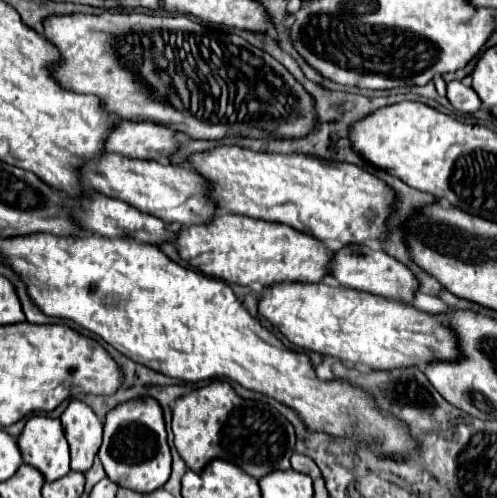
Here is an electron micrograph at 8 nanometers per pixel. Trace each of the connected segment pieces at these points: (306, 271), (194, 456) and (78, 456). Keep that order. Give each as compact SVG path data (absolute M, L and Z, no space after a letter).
M217 214L211 224L189 226L179 232L175 246L181 258L203 272L239 286L271 286L277 282L321 282L329 274L333 252L317 238L291 226L253 220L239 214Z
M211 382L177 398L171 430L179 456L193 472L201 472L211 460L221 456L257 480L273 470L291 468L289 458L295 448L293 426L275 408L271 420L267 404L239 398L227 382Z
M71 400L61 414L61 424L71 448L71 470L87 472L101 446L103 426L99 418L85 402Z

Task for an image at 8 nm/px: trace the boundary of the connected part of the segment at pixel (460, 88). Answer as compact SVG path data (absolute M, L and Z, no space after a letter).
M453 80L447 84L447 98L453 104L453 108L467 112L467 114L477 112L481 106L477 92L471 86L465 86L461 80Z

